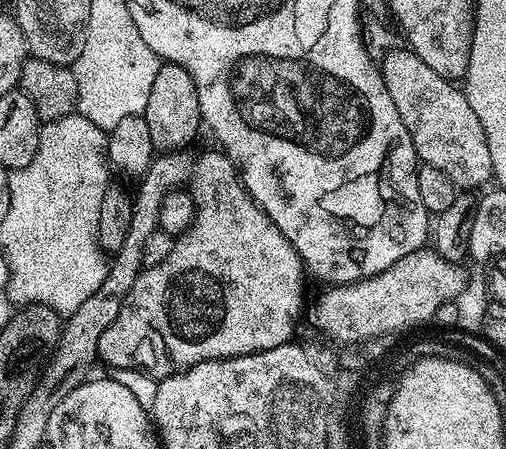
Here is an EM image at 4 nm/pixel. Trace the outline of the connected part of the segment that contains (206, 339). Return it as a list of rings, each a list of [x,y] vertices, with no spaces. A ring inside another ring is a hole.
[[[221,150],[204,153],[192,164],[188,191],[194,199],[194,220],[189,230],[175,239],[164,262],[143,268],[122,300],[116,322],[100,338],[101,363],[110,364],[111,369],[134,368],[160,381],[205,360],[227,360],[247,352],[272,350],[295,339],[294,331],[302,316],[302,259],[292,242],[280,234],[266,211],[250,197],[234,161]]]

